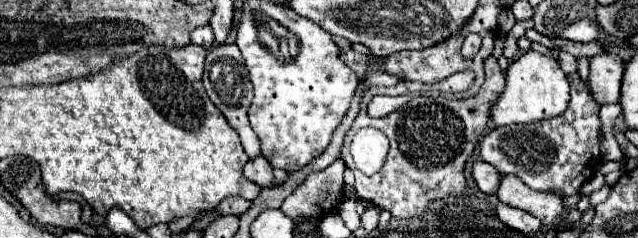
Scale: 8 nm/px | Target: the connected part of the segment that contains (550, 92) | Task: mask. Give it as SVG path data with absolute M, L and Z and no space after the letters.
M527 51L517 57L505 71L505 87L499 99L491 105L489 119L495 127L505 127L513 123L533 123L561 115L569 103L567 77L561 71L557 59L541 55L537 51Z

